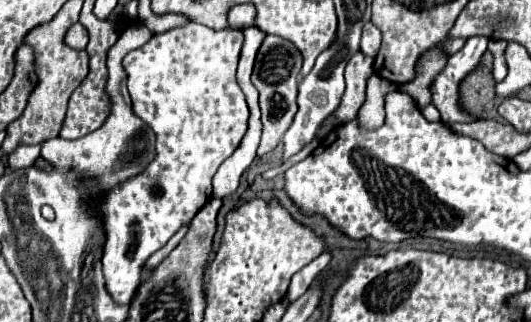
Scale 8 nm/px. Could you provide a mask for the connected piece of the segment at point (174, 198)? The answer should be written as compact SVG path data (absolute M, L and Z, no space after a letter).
M187 23L153 35L143 47L133 49L123 57L133 111L155 131L157 157L141 175L121 183L99 199L99 211L107 233L103 275L109 295L121 305L131 303L141 283L143 263L155 251L159 251L183 225L187 225L211 199L213 175L217 173L219 165L233 155L247 131L249 109L245 95L235 79L241 45L243 33L239 29L215 31L199 23Z

